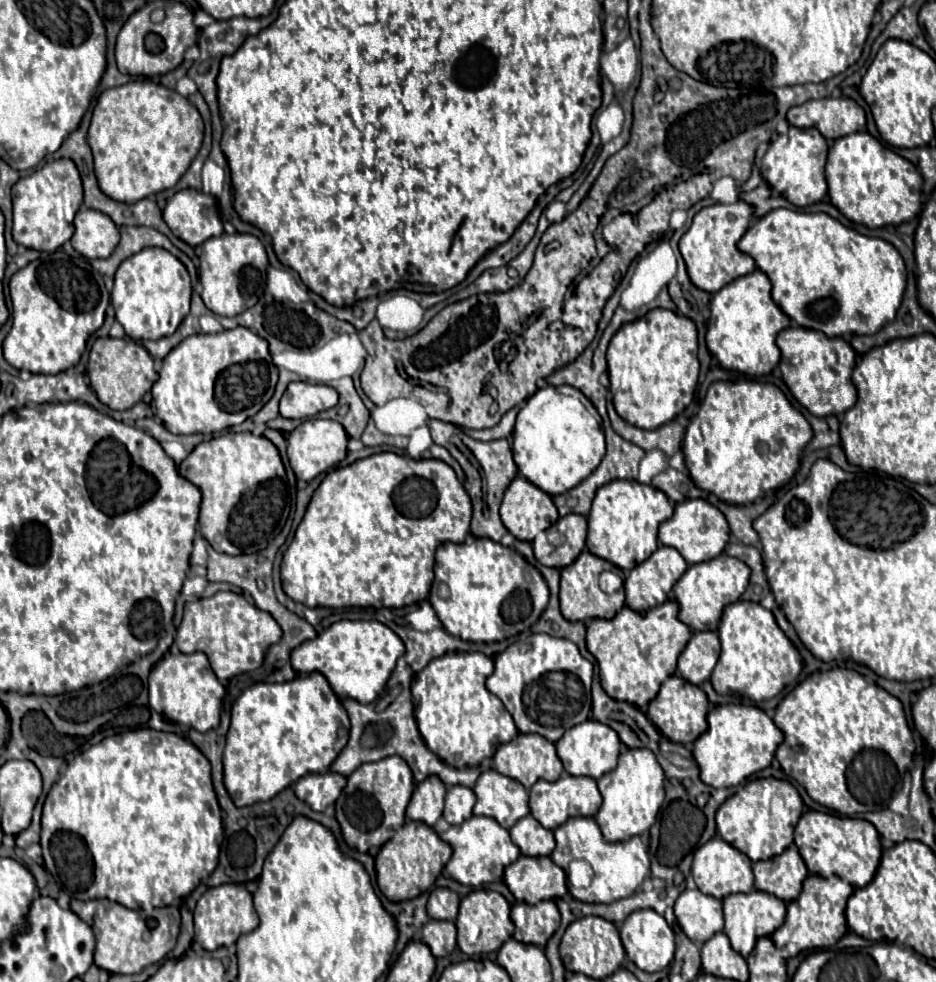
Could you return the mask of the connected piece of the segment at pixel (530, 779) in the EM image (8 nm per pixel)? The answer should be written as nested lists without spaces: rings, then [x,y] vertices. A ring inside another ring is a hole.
[[[520,733],[510,743],[500,745],[494,755],[494,767],[498,773],[520,781],[526,789],[530,789],[538,779],[556,781],[562,773],[562,761],[556,755],[554,743],[550,743],[548,739],[544,739],[542,735],[536,735],[536,733]]]

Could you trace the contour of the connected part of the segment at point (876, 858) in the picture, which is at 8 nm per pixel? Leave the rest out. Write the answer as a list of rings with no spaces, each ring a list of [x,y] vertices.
[[[808,811],[800,817],[794,831],[794,843],[812,875],[820,877],[838,875],[840,879],[848,881],[852,887],[868,885],[882,857],[880,835],[876,827],[872,827],[872,823],[864,819],[840,817],[822,811]]]

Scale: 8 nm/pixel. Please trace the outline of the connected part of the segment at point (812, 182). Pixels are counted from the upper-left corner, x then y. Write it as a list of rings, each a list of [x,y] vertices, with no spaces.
[[[790,127],[786,135],[778,135],[770,143],[766,155],[762,157],[760,173],[770,183],[770,187],[776,189],[780,195],[784,195],[790,203],[794,203],[796,207],[806,207],[818,203],[828,191],[824,179],[826,153],[828,153],[828,145],[826,139],[820,135],[820,131],[816,131],[814,127],[812,129]]]

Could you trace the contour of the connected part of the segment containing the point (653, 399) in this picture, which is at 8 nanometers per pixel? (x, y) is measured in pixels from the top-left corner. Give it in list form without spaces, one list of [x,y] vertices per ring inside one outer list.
[[[650,309],[644,317],[624,323],[608,345],[608,375],[612,403],[618,415],[644,429],[660,427],[682,413],[694,399],[698,383],[696,325],[686,315]]]

